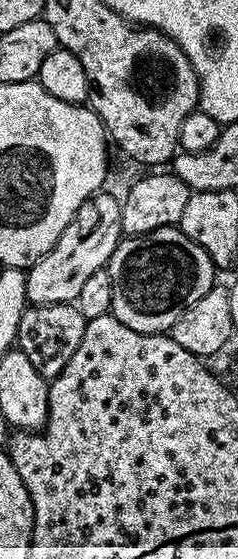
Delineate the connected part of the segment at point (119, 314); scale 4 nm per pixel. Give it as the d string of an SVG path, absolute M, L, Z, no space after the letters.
M178 226L153 229L153 233L144 235L132 235L120 238L113 257L105 268L113 281L113 301L110 314L115 316L121 325L129 325L129 329L137 329L137 333L149 333L150 335L162 335L170 332L171 326L193 305L193 301L201 301L205 293L209 293L211 287L216 286L217 268L215 262Z

